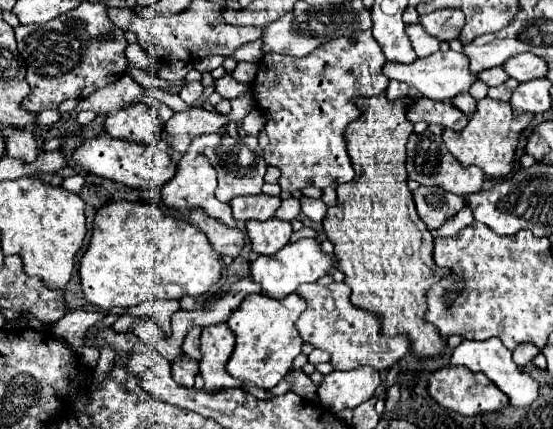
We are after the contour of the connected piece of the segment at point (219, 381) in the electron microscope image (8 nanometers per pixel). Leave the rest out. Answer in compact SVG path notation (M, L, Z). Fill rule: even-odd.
M217 323L203 327L201 331L201 353L203 359L199 363L199 371L205 379L205 389L221 389L221 387L241 387L243 383L233 379L225 371L225 363L229 353L233 351L235 335L227 323Z

